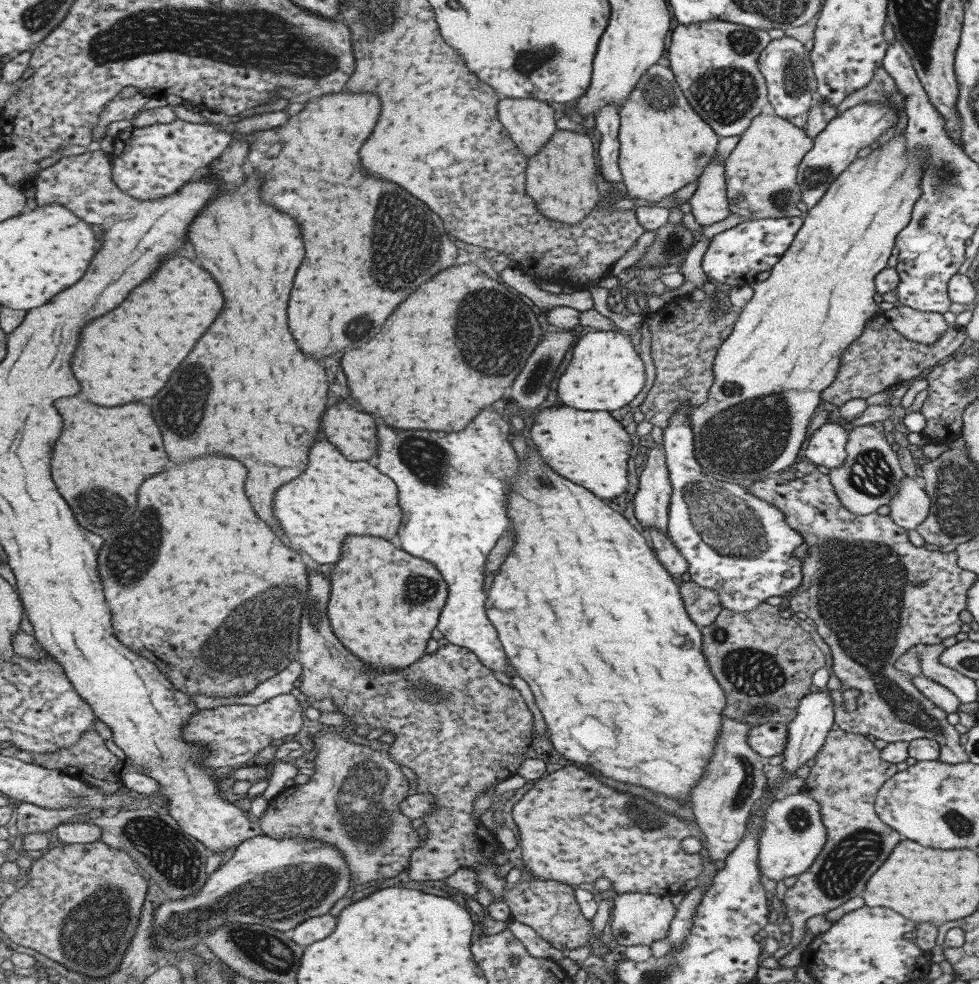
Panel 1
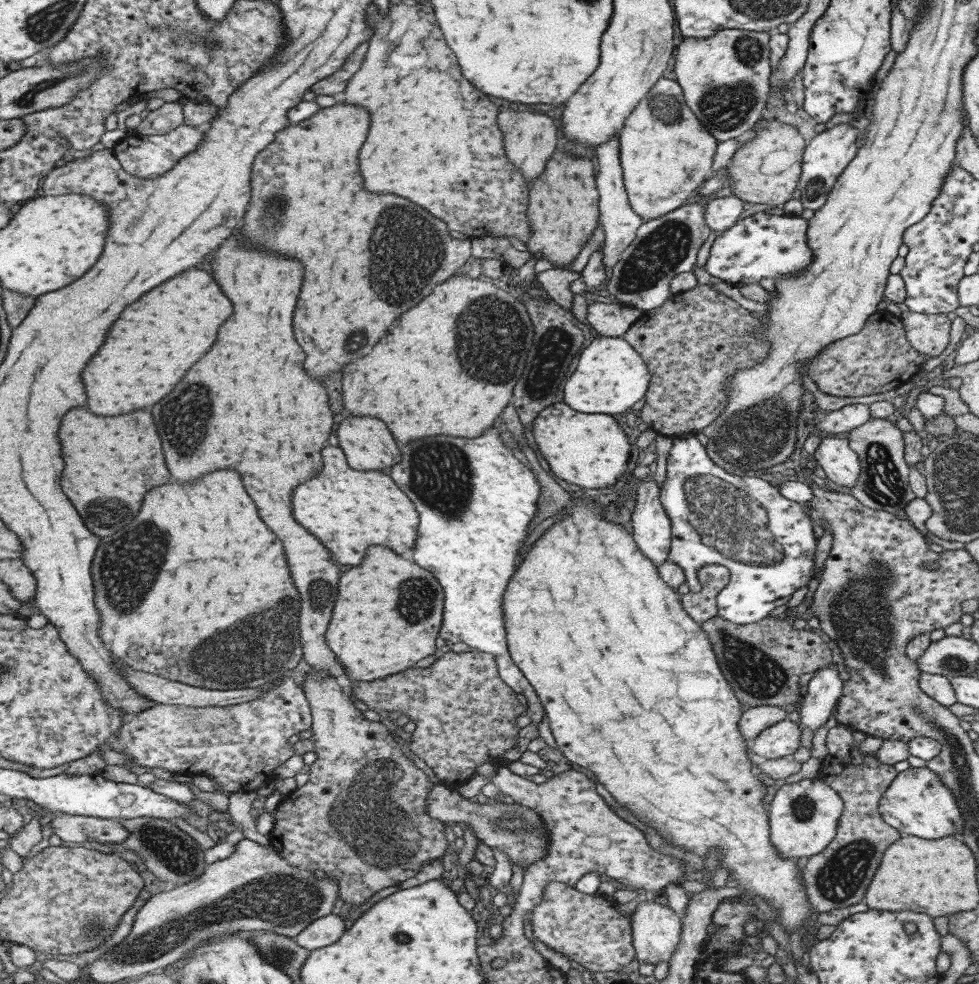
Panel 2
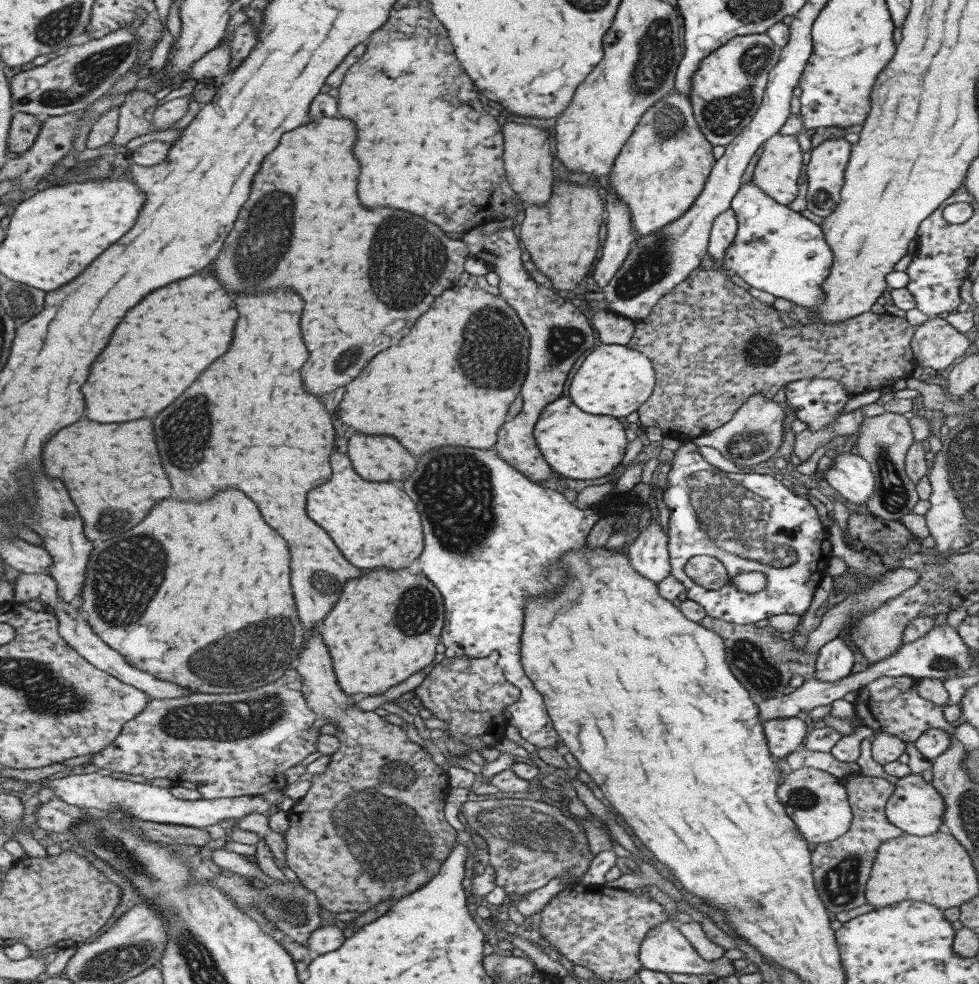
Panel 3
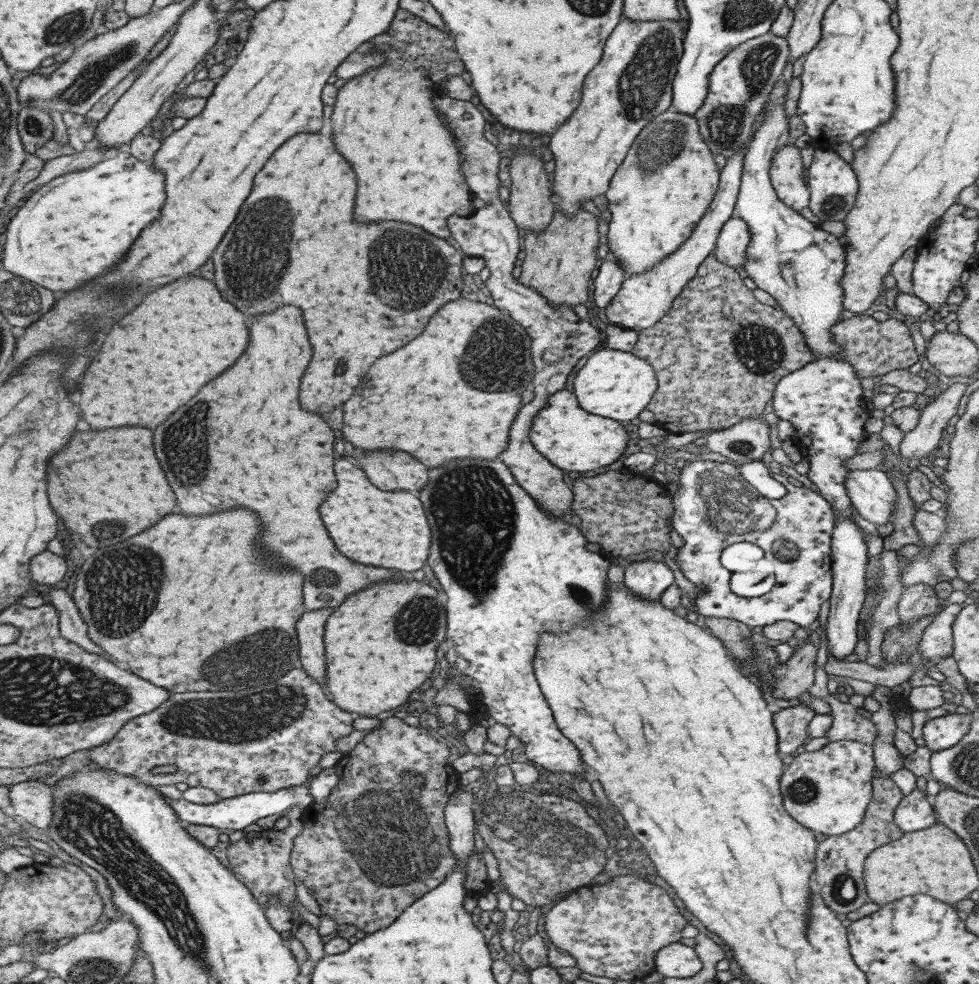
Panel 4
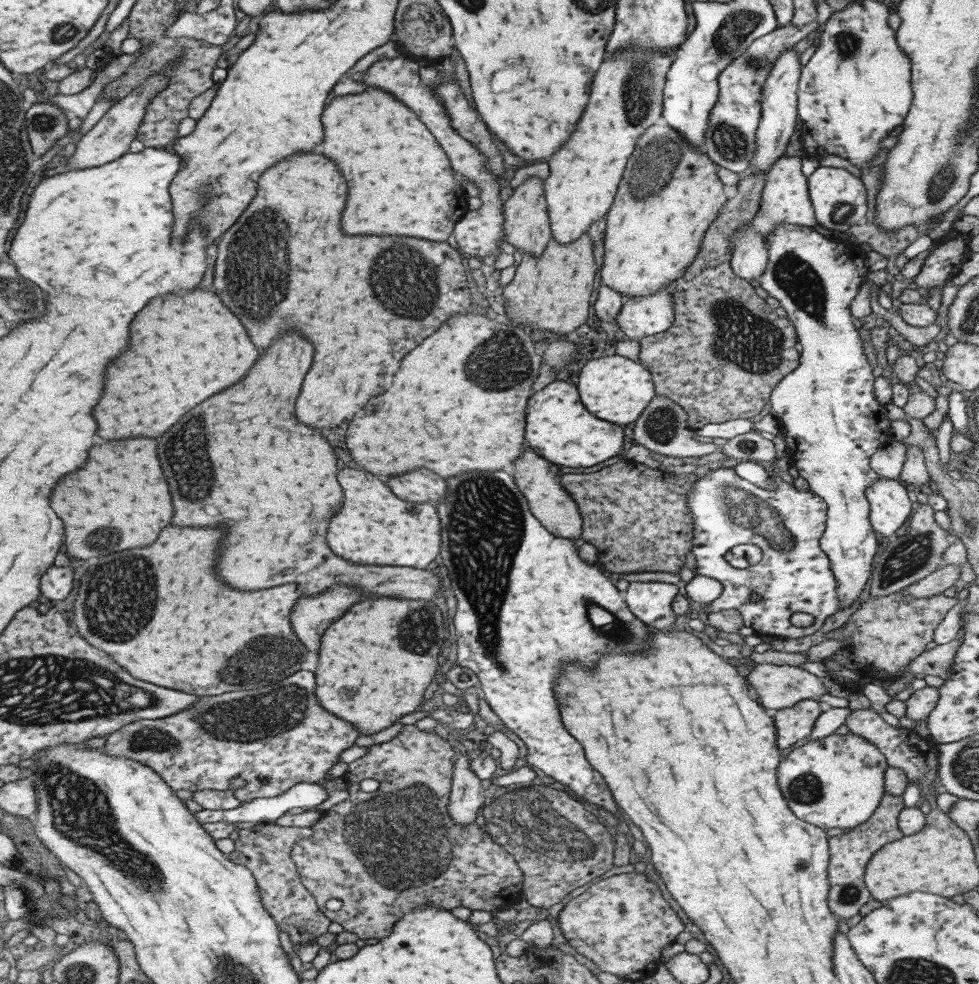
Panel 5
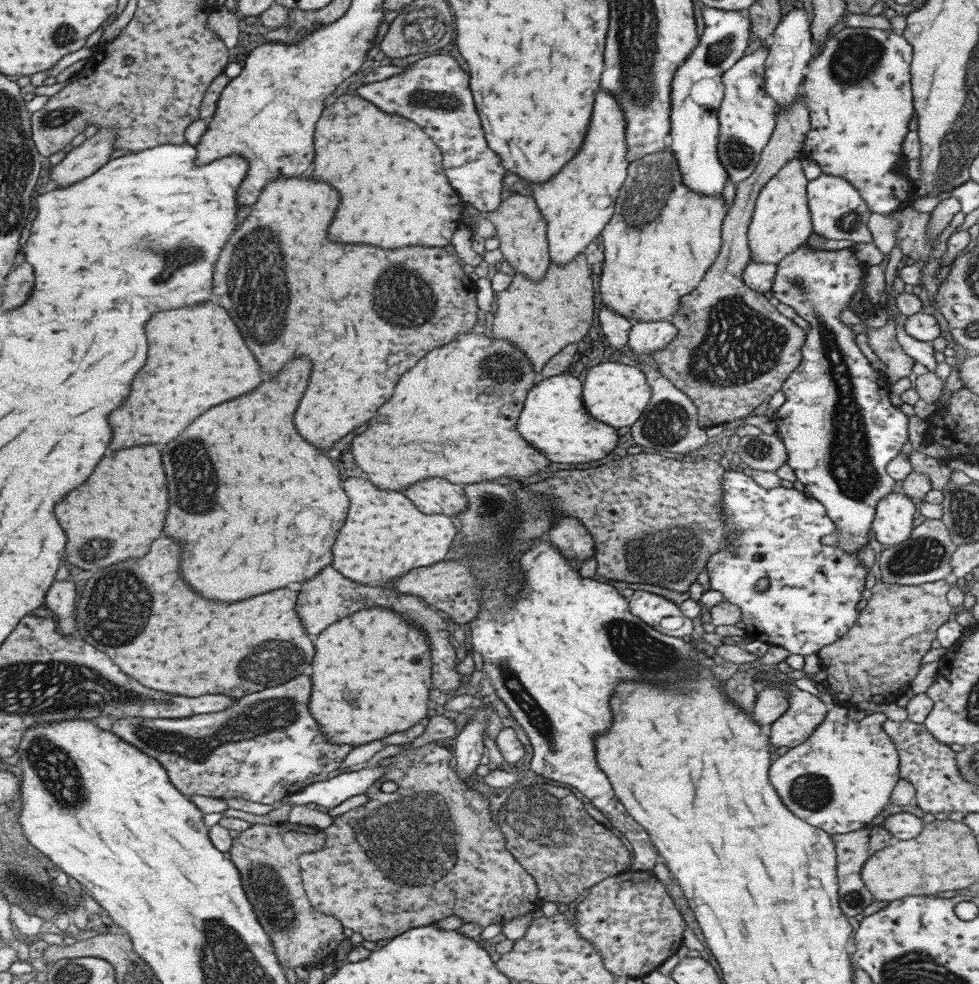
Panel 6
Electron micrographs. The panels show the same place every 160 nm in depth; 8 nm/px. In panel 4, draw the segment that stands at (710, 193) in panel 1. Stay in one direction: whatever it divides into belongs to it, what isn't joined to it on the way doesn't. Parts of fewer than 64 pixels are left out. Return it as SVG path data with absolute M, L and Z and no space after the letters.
M729 217L719 229L713 255L719 263L731 268L745 264L745 248L751 238L747 225L739 218Z

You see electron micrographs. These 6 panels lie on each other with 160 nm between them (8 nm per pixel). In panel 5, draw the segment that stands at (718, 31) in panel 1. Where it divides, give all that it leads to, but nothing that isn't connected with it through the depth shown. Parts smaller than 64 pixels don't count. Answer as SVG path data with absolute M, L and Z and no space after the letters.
M815 20L803 26L777 27L750 42L750 45L717 75L718 93L711 107L706 130L703 133L703 152L721 168L731 172L741 172L750 165L755 150L754 132L761 116L760 93L770 71L771 64L784 50L789 50L799 40L803 40L818 26Z

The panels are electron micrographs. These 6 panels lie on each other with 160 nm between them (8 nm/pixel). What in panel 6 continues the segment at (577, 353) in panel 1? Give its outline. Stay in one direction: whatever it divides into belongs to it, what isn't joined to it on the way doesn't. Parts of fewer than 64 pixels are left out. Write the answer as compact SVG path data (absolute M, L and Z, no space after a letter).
M617 362L597 364L589 368L587 376L583 378L583 406L595 420L605 422L614 429L631 426L648 403L650 394L651 387L644 378L643 372L630 365Z

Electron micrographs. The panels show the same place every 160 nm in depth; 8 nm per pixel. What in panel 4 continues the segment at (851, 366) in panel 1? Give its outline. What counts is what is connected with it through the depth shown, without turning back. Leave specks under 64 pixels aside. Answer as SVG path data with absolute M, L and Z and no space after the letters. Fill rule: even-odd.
M711 252L699 264L693 278L689 279L681 292L671 302L671 310L663 317L659 318L655 325L651 328L641 329L637 333L637 340L631 347L630 352L637 358L643 359L651 365L651 370L655 374L656 389L650 401L645 405L645 410L649 410L653 414L652 424L662 428L669 433L679 434L680 432L695 432L699 430L721 430L726 429L733 423L739 422L741 419L749 416L759 416L765 404L771 400L776 382L785 375L793 373L798 368L805 366L808 362L817 360L816 356L808 349L806 342L800 330L795 326L795 323L785 313L779 309L774 309L771 306L766 306L759 303L753 296L752 290L745 287L741 282L734 268L719 263L715 259L715 255ZM859 314L849 320L838 322L833 339L842 348L842 352L845 352L841 360L845 360L853 367L859 380L881 377L893 370L909 368L918 359L908 328L899 320L888 319L885 322L876 322L869 316Z

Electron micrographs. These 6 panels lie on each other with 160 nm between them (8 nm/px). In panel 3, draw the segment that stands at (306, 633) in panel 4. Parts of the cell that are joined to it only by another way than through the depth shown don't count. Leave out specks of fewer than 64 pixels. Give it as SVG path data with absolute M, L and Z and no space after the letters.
M313 630L311 638L308 635L304 642L303 654L300 655L299 674L302 675L302 691L306 695L309 705L313 707L319 717L327 719L329 724L335 725L339 729L334 733L334 736L341 741L341 749L332 755L330 764L324 773L310 777L312 788L309 790L308 796L305 796L303 800L297 802L289 810L289 830L283 835L286 842L286 865L305 886L316 893L325 911L335 913L356 911L362 914L382 900L389 898L390 902L395 902L401 900L406 894L413 893L414 890L421 888L428 880L434 877L434 874L439 870L447 855L449 855L447 850L449 846L442 844L441 838L438 837L439 834L458 833L458 831L455 832L455 829L453 830L443 817L443 805L449 791L445 769L439 769L435 766L429 754L417 744L407 740L404 730L397 728L394 724L385 722L380 711L361 711L357 707L352 696L341 688L337 674L333 670L333 660L331 660L329 648L325 646L325 642L323 642L323 638L321 638L321 634L317 630Z

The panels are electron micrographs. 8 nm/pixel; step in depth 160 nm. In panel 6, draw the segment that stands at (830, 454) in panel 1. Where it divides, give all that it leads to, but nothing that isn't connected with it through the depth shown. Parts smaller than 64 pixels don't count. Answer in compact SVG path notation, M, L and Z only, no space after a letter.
M898 489L883 495L875 505L870 529L875 540L885 548L895 548L911 532L915 506Z

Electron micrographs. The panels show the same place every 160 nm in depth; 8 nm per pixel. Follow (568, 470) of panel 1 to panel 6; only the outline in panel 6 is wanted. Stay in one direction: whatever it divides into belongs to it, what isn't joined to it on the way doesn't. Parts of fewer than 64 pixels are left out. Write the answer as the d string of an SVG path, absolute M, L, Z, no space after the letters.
M569 374L545 378L535 384L525 398L523 410L517 420L517 432L523 440L531 442L547 460L559 464L593 462L609 454L617 445L617 430L593 420L581 404L581 382Z

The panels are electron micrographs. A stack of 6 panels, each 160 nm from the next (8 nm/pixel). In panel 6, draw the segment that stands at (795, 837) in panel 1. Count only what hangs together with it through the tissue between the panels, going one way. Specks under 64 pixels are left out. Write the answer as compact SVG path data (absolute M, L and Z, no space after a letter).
M835 704L831 710L826 712L823 721L819 723L819 726L815 727L813 732L811 732L811 735L809 735L805 741L801 742L798 746L789 749L783 756L779 756L768 769L769 783L773 786L775 794L779 796L779 800L787 807L787 810L790 810L797 818L803 819L803 822L815 826L815 828L824 830L831 836L862 829L864 824L871 822L873 817L877 816L877 814L885 808L887 802L890 801L889 797L891 796L891 792L893 792L895 784L900 780L898 773L899 757L897 757L897 751L895 751L891 739L883 733L883 722L886 720L885 715L881 712L873 712L872 714L865 715L859 722L855 722L855 720L849 720L846 714L846 706Z

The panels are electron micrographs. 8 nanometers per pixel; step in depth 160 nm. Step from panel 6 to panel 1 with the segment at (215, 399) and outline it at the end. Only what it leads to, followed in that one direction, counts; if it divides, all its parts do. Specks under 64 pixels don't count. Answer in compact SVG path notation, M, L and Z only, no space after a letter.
M167 256L155 272L155 278L133 290L119 310L83 330L83 342L75 352L75 376L83 382L83 394L95 404L121 406L153 398L225 306L215 278L185 256Z

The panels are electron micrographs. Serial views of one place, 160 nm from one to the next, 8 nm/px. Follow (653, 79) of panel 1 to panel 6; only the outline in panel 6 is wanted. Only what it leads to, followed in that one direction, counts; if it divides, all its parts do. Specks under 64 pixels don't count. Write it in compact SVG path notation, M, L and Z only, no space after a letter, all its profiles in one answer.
M669 142L658 153L646 154L628 162L627 174L615 199L613 214L600 232L604 262L597 282L597 296L601 306L619 313L630 322L671 322L674 313L679 312L679 298L697 286L705 270L708 270L719 254L720 226L725 213L726 207L721 195L703 196L690 191L682 183Z

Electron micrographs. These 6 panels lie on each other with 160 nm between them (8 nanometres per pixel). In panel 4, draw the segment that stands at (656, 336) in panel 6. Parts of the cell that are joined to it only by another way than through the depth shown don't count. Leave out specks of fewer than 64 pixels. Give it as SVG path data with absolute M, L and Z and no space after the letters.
M747 144L740 151L724 159L724 165L718 172L718 183L714 197L694 226L689 238L675 252L671 252L669 258L663 258L651 270L647 270L639 276L625 278L621 282L617 294L612 296L611 302L605 306L605 316L610 323L624 329L640 331L641 329L651 328L659 318L667 313L667 310L671 310L671 302L677 298L676 296L681 292L683 285L693 278L699 264L714 250L719 229L734 210L746 147Z

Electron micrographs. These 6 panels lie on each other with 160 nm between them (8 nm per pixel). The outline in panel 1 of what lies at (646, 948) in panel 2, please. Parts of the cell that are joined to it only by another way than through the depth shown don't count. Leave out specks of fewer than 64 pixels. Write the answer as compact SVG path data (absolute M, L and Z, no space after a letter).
M642 892L617 893L612 898L609 930L613 940L621 946L647 945L665 936L674 917L676 907L671 904L670 897Z

